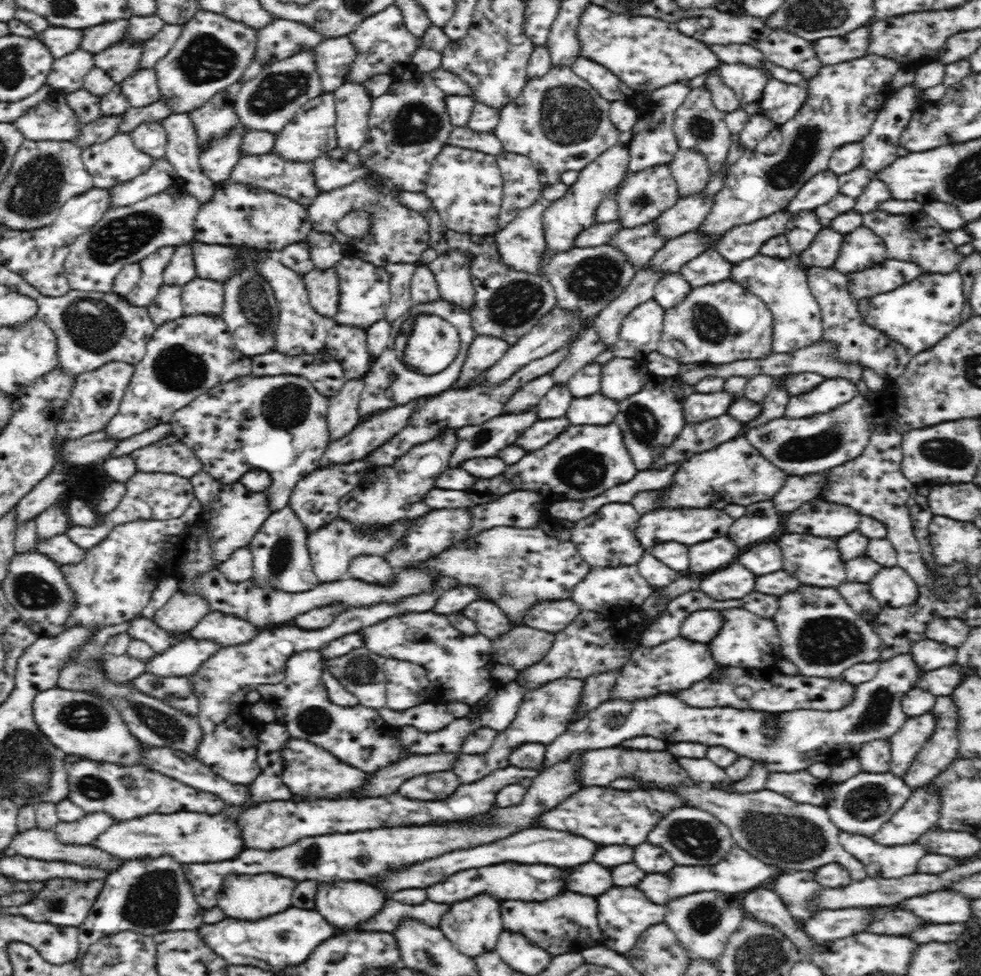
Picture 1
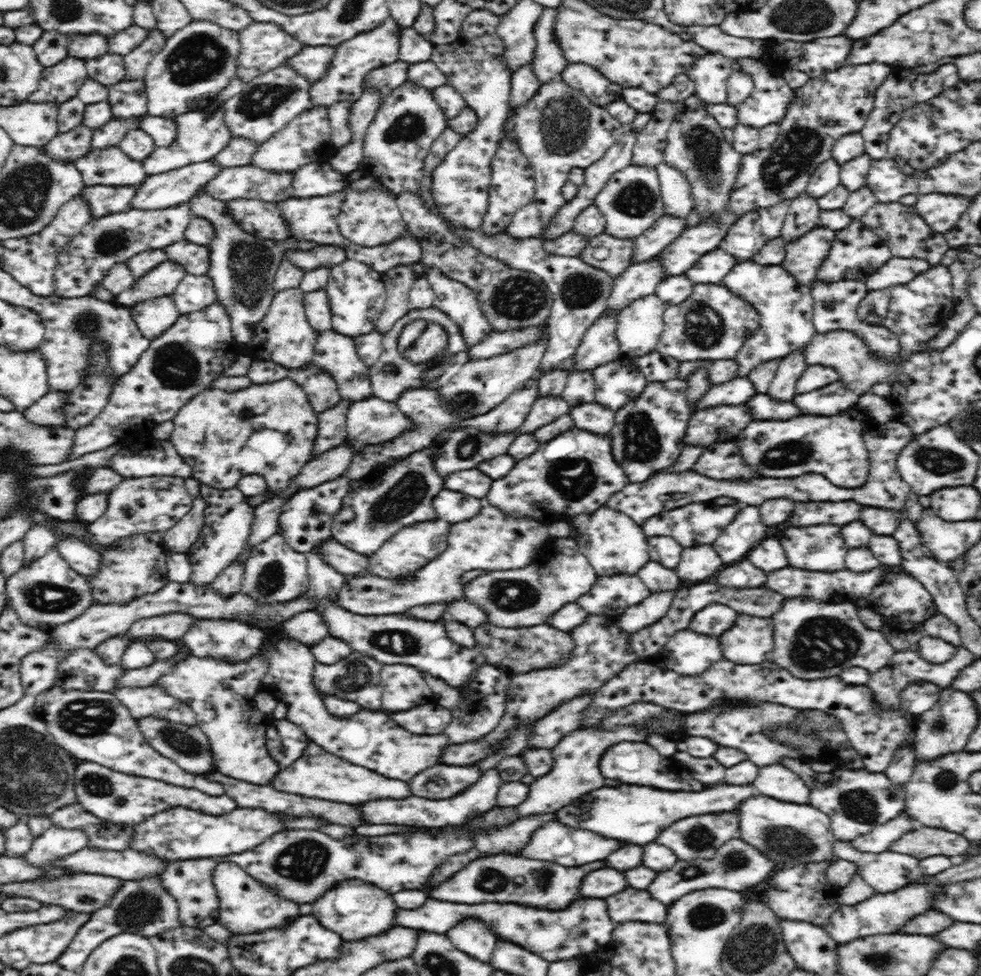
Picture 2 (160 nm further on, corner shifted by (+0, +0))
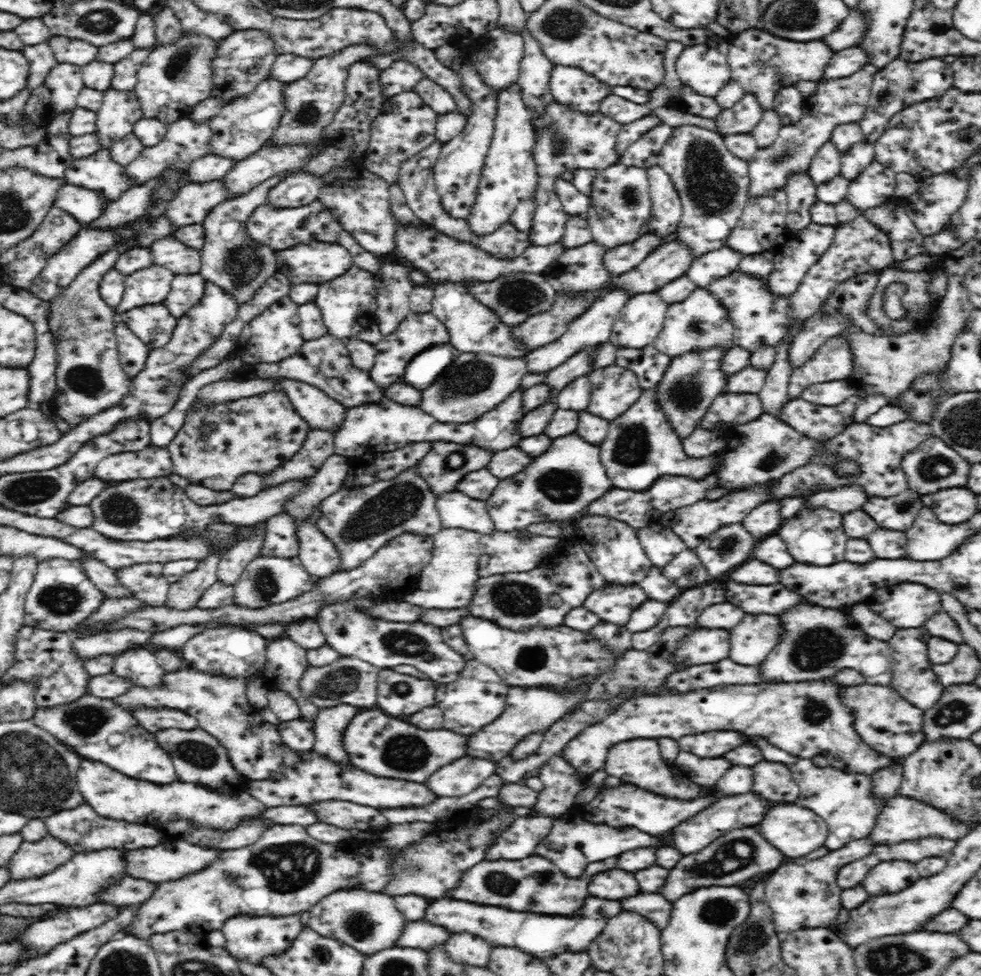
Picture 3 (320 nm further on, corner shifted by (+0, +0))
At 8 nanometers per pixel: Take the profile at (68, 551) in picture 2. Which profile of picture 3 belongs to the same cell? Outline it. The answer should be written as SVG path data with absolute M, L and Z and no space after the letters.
M83 557L80 562L88 578L107 598L131 596L130 591L125 590L120 581L116 579L116 573L114 573L113 568L96 558Z

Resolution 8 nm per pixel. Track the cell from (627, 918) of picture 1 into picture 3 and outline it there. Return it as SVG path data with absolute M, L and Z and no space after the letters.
M636 894L632 898L622 900L622 908L646 916L662 930L670 922L672 904L668 900L664 900L664 896L660 896L660 894Z

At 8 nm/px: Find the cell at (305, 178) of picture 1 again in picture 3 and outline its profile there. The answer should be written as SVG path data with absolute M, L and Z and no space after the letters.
M226 181L186 183L168 203L165 216L176 229L188 224L203 224L205 216L216 204L228 199Z

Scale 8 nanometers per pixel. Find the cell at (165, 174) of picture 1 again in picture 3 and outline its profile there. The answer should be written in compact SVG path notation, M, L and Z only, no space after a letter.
M68 183L58 192L54 206L67 212L78 222L90 224L95 218L103 215L108 203L110 202L99 192Z

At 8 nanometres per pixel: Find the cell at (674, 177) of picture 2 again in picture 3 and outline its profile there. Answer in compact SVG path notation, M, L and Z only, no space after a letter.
M657 164L647 168L649 193L652 201L648 232L666 236L676 232L682 214L682 203L672 179Z

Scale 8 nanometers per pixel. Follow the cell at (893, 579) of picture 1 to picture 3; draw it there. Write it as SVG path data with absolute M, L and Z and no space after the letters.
M914 582L878 588L865 605L897 629L920 628L932 615L943 611L940 593Z

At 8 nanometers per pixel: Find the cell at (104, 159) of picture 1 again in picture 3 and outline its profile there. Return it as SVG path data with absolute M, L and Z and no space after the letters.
M100 149L90 156L73 163L65 170L64 177L71 185L99 192L107 202L120 198L131 186L122 164L112 160L109 149Z

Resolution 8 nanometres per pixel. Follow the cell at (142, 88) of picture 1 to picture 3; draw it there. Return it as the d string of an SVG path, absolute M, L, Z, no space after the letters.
M112 88L103 92L102 106L96 113L95 135L99 137L101 149L109 149L115 142L132 133L134 123L143 117L143 112L135 91L122 92Z

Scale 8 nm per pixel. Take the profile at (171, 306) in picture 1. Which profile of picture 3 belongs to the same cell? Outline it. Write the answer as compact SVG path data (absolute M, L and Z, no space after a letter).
M159 303L132 308L128 312L117 314L115 320L126 323L139 336L140 341L148 346L149 351L152 351L166 347L178 319L170 314L166 305Z

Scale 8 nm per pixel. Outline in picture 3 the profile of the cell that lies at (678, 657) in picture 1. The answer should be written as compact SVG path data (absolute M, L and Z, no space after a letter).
M696 630L692 632L684 642L679 644L680 648L676 654L671 654L671 660L676 660L676 665L680 664L681 668L688 668L696 664L714 664L718 660L728 658L728 632L726 630Z

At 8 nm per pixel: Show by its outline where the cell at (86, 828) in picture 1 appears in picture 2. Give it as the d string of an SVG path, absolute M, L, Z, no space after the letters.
M52 826L42 836L35 837L30 850L23 857L40 868L51 868L52 860L68 856L86 848L89 838L82 829L64 829Z

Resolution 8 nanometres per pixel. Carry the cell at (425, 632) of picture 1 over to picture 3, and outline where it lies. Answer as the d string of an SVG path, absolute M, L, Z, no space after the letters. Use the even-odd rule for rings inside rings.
M343 600L322 606L314 620L326 634L327 644L336 649L342 657L356 656L364 662L378 668L393 668L398 664L410 664L422 672L426 672L434 682L454 682L460 678L460 673L466 667L468 656L460 656L450 646L444 644L440 636L441 627L426 624L423 621L390 621L383 617L372 617L358 610L352 602ZM458 674L458 676L452 676Z

